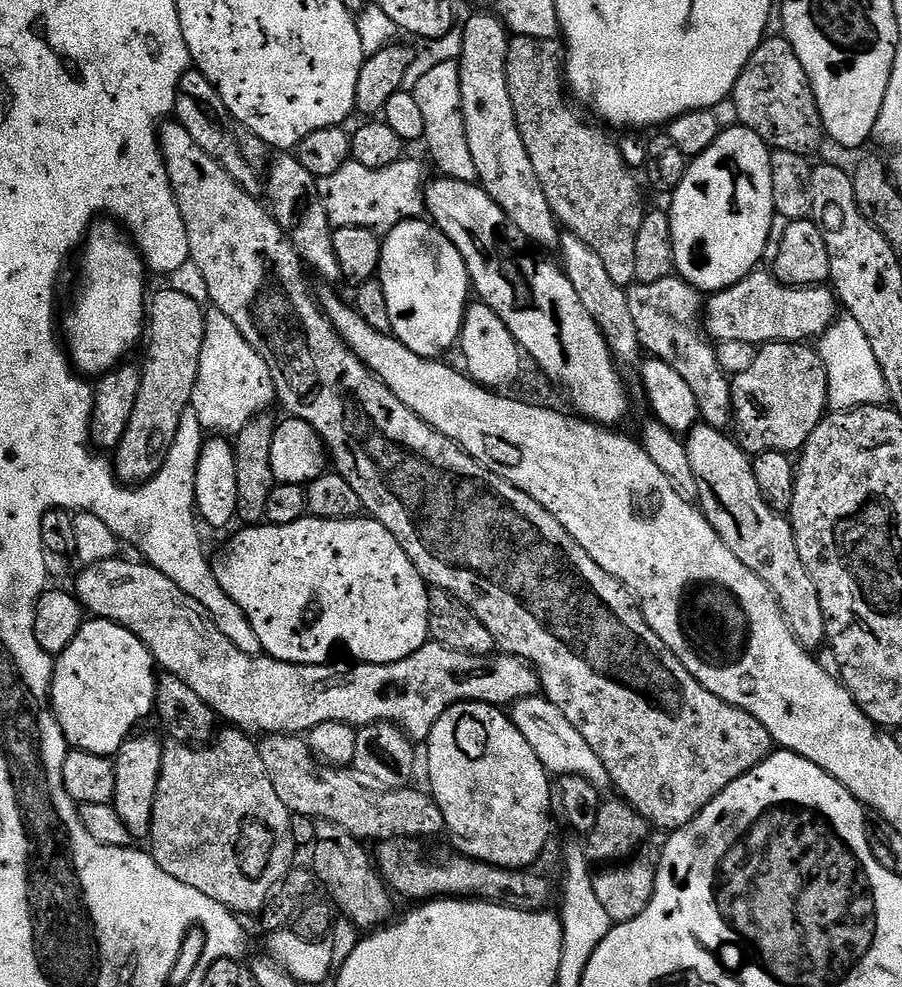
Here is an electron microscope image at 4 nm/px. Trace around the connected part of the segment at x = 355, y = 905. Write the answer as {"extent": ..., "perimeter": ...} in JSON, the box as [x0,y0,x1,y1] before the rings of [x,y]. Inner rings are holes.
{"extent":[310,820,394,930],"perimeter":[[[321,820],[316,825],[316,840],[310,848],[312,853],[310,868],[315,879],[319,883],[321,880],[325,890],[332,895],[331,903],[338,909],[339,915],[341,912],[356,928],[376,930],[393,919],[394,896],[374,867],[370,852],[364,848],[367,847],[346,830],[342,830],[342,826],[334,826],[334,822]]]}

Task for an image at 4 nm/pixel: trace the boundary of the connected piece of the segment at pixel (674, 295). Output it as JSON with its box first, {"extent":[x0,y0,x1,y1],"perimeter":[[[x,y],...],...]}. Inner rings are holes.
{"extent":[627,274,732,429],"perimeter":[[[675,274],[658,282],[637,282],[627,293],[641,349],[649,357],[666,362],[694,390],[703,423],[711,428],[727,429],[732,424],[732,382],[728,373],[718,366],[713,341],[702,327],[702,293]]]}

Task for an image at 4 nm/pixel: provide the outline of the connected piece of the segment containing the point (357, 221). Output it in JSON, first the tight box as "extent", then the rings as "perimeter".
{"extent":[318,158,426,234],"perimeter":[[[411,158],[390,166],[386,170],[370,170],[361,164],[349,162],[343,164],[338,170],[334,170],[334,174],[321,176],[318,179],[318,194],[322,198],[322,206],[326,206],[326,218],[330,218],[333,229],[362,226],[363,228],[371,228],[377,234],[386,234],[404,220],[423,217],[426,212],[425,191],[424,168],[420,164],[415,164]]]}

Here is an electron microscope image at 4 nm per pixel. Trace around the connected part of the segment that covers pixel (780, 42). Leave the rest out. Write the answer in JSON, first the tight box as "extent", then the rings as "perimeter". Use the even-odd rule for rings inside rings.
{"extent":[730,37,825,157],"perimeter":[[[784,37],[764,39],[758,50],[750,54],[750,62],[746,62],[730,98],[738,108],[739,123],[754,130],[758,138],[768,143],[769,149],[811,157],[812,152],[819,150],[820,143],[825,143],[810,78],[806,78],[806,70],[802,70],[794,46]]]}

